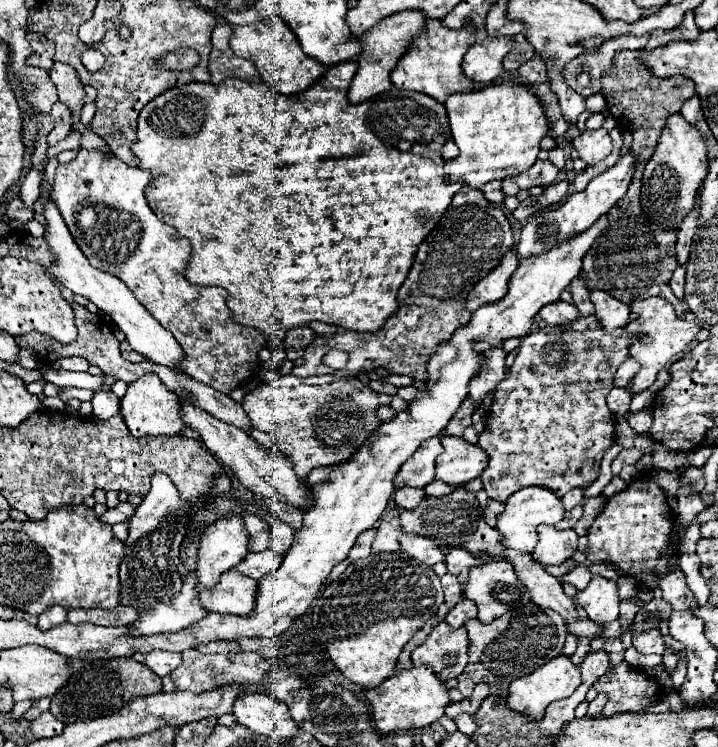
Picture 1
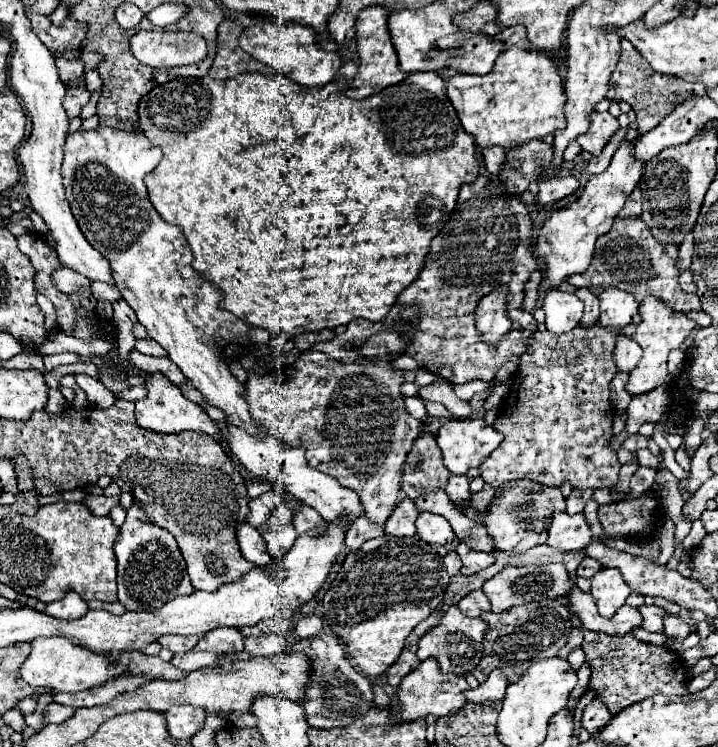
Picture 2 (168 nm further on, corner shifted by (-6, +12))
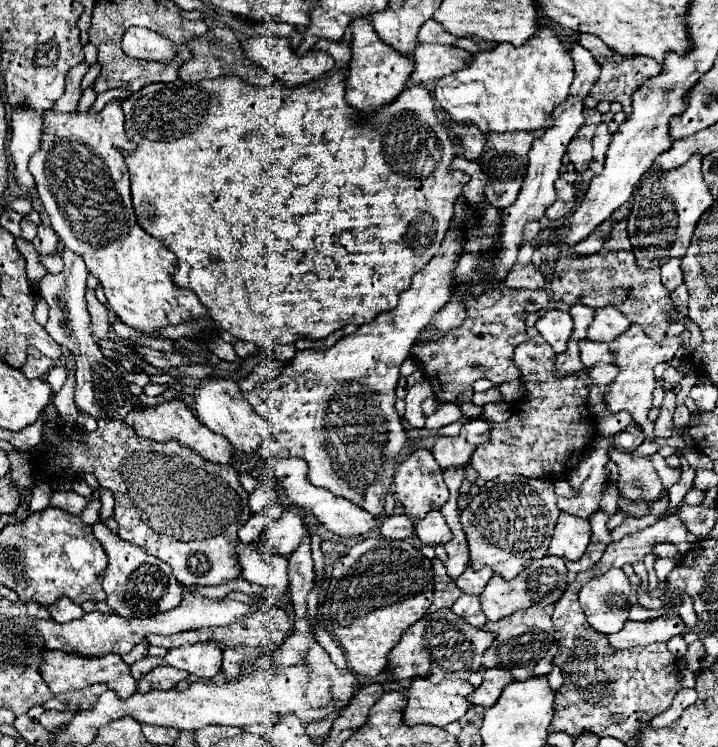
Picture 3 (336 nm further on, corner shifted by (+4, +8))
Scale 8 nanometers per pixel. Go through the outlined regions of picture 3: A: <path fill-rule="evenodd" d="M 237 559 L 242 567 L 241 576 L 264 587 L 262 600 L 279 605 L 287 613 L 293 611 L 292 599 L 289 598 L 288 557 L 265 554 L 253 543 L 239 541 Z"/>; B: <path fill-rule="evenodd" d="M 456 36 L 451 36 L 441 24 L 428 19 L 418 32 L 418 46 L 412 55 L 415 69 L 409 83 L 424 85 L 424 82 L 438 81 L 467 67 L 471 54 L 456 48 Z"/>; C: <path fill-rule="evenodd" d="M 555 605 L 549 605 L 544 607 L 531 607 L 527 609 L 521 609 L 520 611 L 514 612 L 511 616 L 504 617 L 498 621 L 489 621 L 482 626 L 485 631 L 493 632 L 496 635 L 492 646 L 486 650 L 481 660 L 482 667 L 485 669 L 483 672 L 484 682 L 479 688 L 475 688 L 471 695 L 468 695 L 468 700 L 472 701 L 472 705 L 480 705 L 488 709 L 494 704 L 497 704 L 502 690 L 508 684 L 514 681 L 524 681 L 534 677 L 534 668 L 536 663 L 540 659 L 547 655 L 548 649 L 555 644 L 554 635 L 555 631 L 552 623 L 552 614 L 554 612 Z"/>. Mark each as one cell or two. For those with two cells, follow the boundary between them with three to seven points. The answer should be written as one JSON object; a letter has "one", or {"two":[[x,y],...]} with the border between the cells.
{"A":"one","B":{"two":[[419,43],[450,43],[454,45]]},"C":{"two":[[485,669],[495,666],[503,667],[511,673],[515,680]]}}

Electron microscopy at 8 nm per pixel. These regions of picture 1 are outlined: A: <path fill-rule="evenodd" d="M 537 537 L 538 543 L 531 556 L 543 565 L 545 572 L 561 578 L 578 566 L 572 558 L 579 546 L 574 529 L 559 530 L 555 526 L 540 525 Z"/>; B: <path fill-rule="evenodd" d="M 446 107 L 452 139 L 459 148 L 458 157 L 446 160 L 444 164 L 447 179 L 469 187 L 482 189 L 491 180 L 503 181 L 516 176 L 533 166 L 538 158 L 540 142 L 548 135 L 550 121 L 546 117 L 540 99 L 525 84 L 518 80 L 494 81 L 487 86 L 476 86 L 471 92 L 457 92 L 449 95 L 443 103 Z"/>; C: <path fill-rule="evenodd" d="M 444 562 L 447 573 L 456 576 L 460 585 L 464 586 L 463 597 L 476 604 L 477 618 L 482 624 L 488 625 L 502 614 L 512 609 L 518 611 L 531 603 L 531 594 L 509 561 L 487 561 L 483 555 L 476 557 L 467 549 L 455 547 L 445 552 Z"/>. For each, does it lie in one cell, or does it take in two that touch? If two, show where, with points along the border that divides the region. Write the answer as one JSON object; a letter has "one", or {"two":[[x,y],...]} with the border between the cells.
{"A":{"two":[[571,558],[566,559],[562,563],[543,565]]},"B":"one","C":{"two":[[487,561],[475,566],[468,573],[464,586]]}}

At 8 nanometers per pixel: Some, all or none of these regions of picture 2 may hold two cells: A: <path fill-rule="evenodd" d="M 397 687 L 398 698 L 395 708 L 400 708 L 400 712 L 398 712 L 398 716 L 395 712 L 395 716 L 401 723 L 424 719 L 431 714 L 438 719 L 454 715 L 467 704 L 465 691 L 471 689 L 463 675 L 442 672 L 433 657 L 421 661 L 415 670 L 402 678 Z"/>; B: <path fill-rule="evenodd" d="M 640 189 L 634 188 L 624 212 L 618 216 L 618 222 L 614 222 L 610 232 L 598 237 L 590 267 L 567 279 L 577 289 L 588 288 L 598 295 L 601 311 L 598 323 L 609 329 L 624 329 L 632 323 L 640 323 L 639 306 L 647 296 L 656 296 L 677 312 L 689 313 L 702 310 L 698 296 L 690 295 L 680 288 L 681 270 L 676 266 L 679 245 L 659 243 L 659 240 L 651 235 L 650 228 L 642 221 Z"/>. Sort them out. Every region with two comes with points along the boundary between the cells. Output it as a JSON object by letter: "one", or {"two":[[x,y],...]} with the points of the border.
{"A":"one","B":{"two":[[599,295],[606,287],[613,286],[627,291],[639,303]]}}

